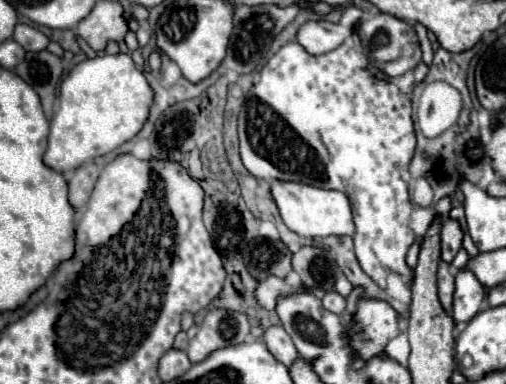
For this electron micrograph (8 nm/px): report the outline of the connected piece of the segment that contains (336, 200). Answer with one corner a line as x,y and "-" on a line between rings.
273,180
271,194
279,208
283,222
287,224
289,230
293,230
299,236
317,238
317,236
331,236
331,234
337,234
337,236
355,234
349,200
343,192
325,190
325,188
317,188
317,186
309,186
309,184
299,184
299,182

